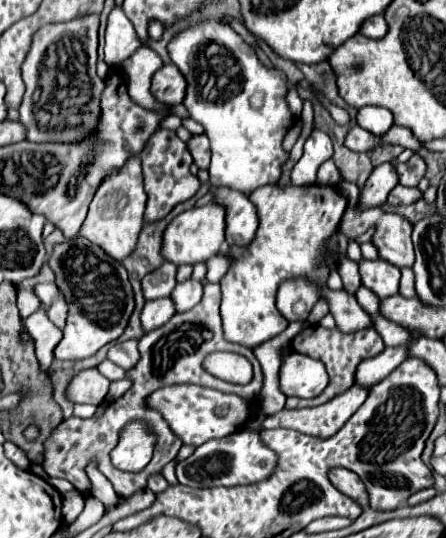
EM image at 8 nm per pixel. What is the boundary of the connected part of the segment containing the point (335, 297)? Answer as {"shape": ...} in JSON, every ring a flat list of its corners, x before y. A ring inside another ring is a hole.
{"shape":[[322,290,322,298,328,298,330,302,330,314,336,320,336,328,344,334,358,332,372,326,370,314,356,302,354,296,350,296,346,290]]}

